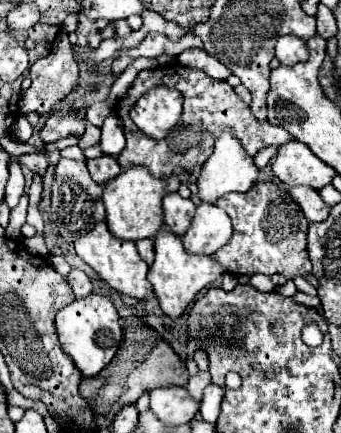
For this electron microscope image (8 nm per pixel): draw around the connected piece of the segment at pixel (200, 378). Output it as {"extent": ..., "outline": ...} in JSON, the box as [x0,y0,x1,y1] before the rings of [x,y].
{"extent":[186,373,210,403],"outline":[[[198,373],[198,375],[190,377],[190,381],[188,381],[188,385],[186,385],[188,395],[190,395],[192,399],[196,397],[196,401],[200,403],[200,401],[202,401],[202,391],[204,391],[206,385],[210,385],[210,375],[208,375],[208,373]]]}

